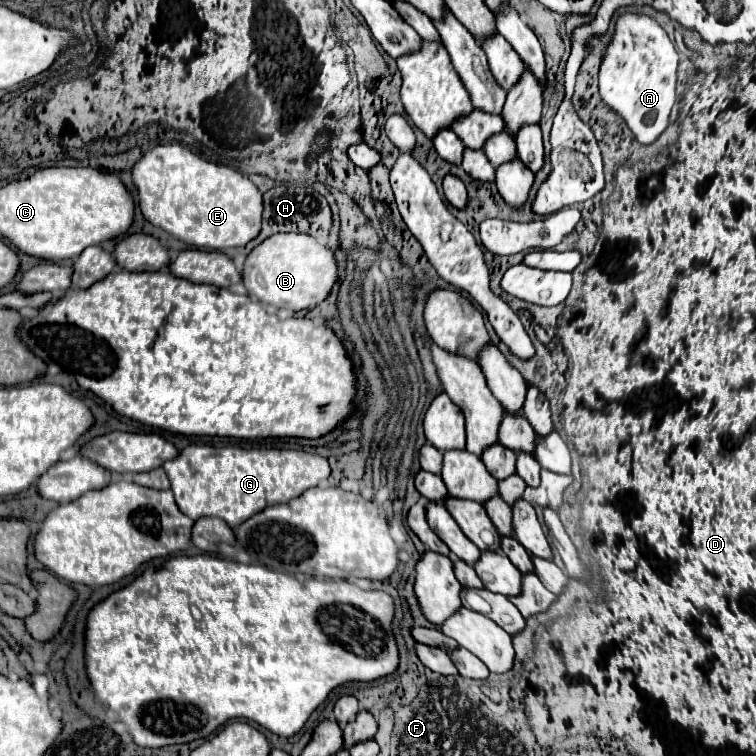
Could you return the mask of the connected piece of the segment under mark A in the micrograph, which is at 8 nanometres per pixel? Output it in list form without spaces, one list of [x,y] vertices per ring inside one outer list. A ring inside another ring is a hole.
[[[622,14],[600,66],[600,98],[626,122],[644,146],[656,142],[670,124],[668,118],[676,100],[676,74],[678,52],[662,26],[644,14]]]

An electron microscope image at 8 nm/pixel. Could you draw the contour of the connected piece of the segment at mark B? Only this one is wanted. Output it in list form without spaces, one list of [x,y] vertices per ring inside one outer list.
[[[274,234],[248,254],[242,280],[248,294],[262,304],[304,310],[318,306],[330,296],[332,286],[338,280],[338,262],[334,258],[334,250],[320,244],[312,236]]]

